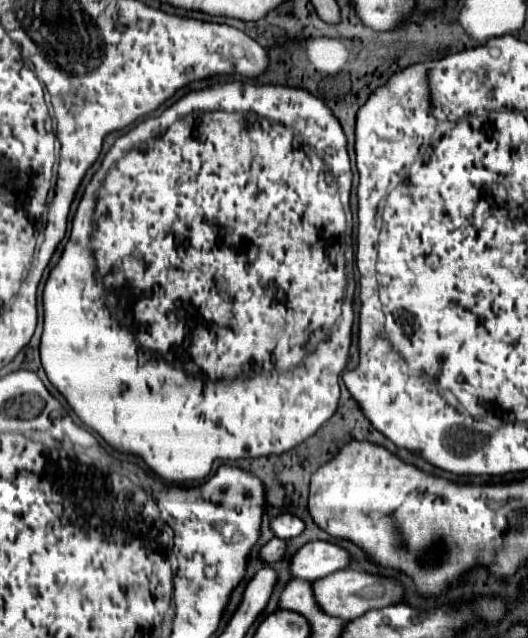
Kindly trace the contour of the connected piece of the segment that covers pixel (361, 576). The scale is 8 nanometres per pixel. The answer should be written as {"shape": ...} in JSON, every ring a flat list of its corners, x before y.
{"shape":[[338,570,326,578,320,578,312,584,314,596,316,596,316,604,330,616,342,618,342,620,354,620,362,614,366,614,368,610,374,608,384,608,390,604,396,604,402,596,402,586,396,584,394,580,384,580,378,576,370,576,358,570]]}

